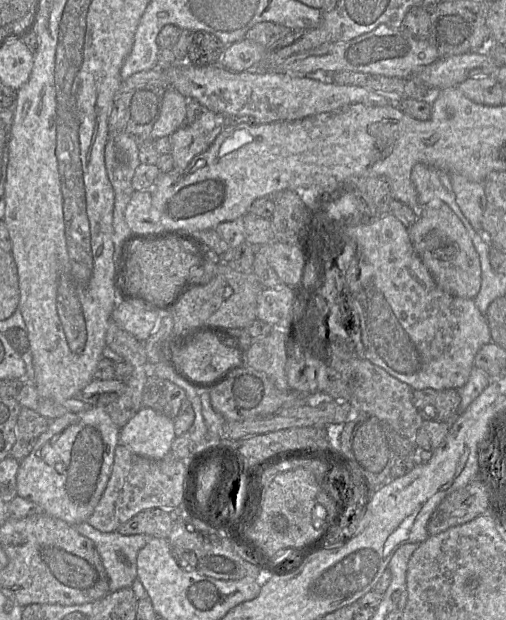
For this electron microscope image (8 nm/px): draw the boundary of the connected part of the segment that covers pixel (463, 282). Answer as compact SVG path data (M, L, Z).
M439 199L417 208L418 217L408 228L411 243L436 284L445 292L474 299L481 287L481 266L472 240L458 216Z

